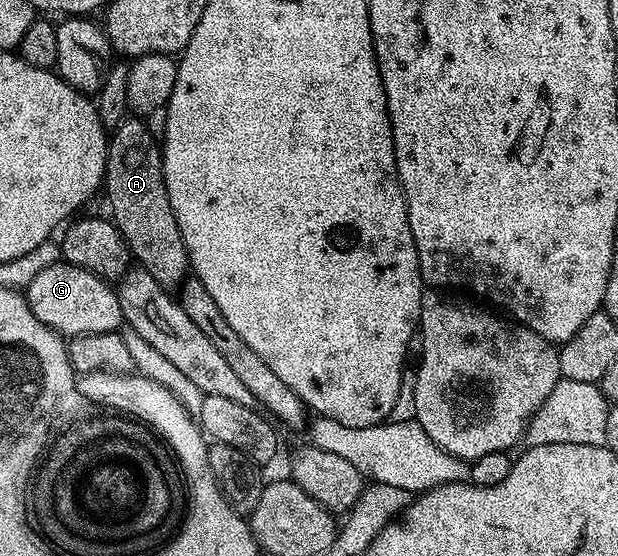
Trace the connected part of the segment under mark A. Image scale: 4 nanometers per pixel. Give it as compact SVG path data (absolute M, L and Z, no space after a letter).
M139 117L123 119L110 134L107 144L109 151L105 161L103 191L109 199L114 225L120 230L126 248L138 266L147 270L157 284L174 290L187 277L188 257L178 221L167 197L160 144L148 124Z

